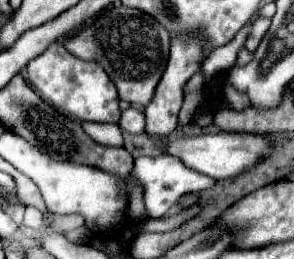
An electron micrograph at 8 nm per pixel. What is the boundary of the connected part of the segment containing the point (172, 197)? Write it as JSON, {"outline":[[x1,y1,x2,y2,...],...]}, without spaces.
{"outline":[[158,155,158,157,138,157,134,161,134,169,130,173,130,177,134,177,136,185,142,187,142,193,144,193,144,205,146,205,146,211,150,217,164,217,170,207,174,207,180,197,184,197,186,193,194,193,194,191,202,191,202,189,208,189,212,187,216,181,202,175,202,173,196,173,188,167,184,167,180,163,180,159,176,157,170,157,170,155]]}

